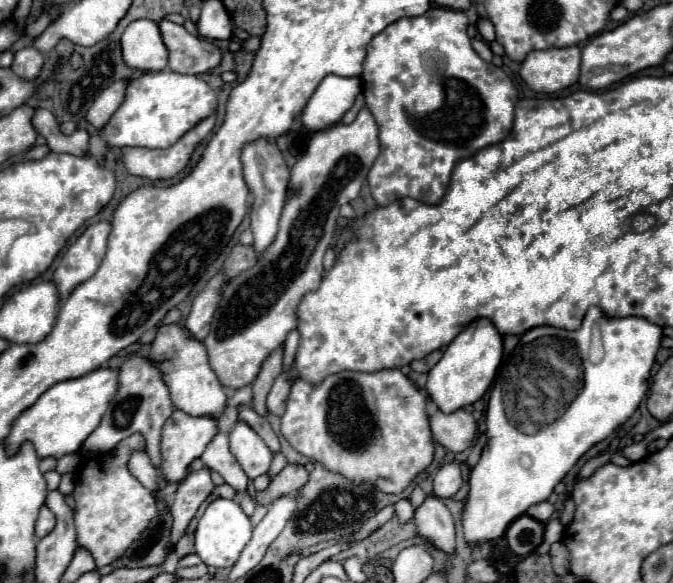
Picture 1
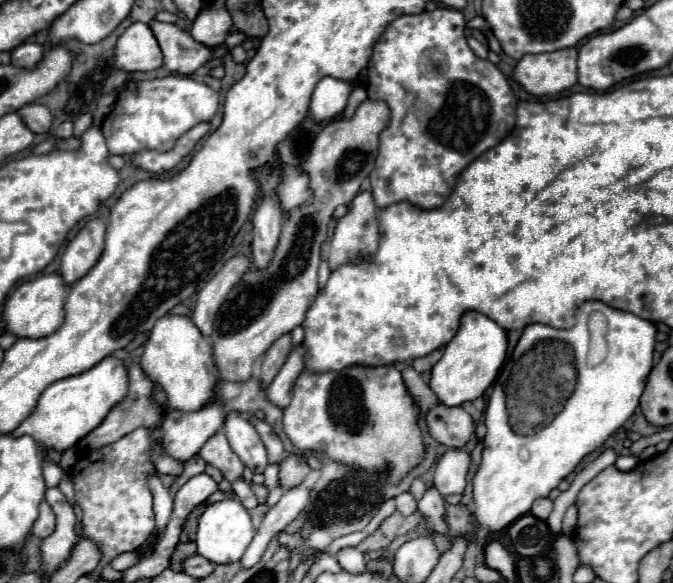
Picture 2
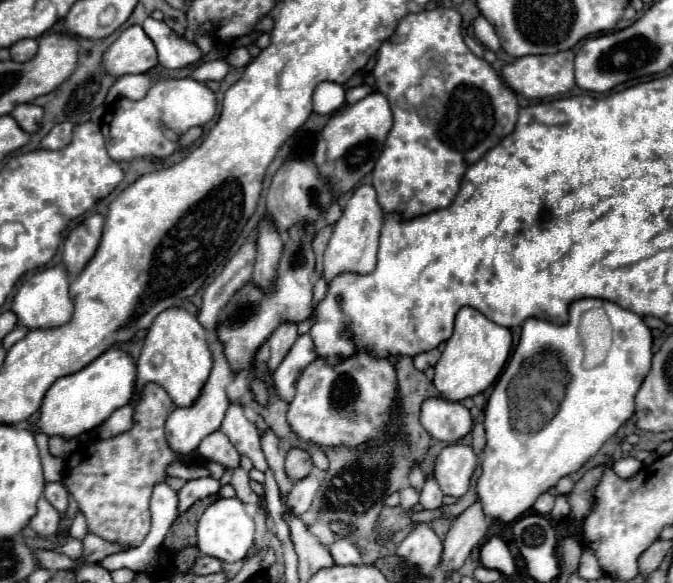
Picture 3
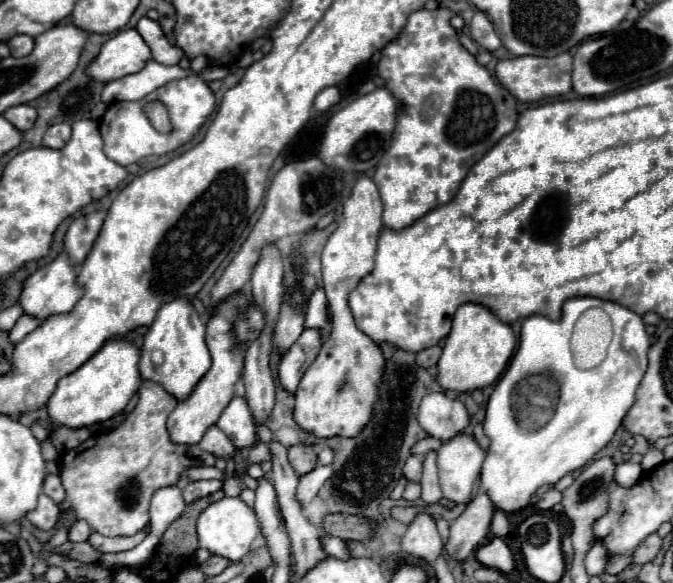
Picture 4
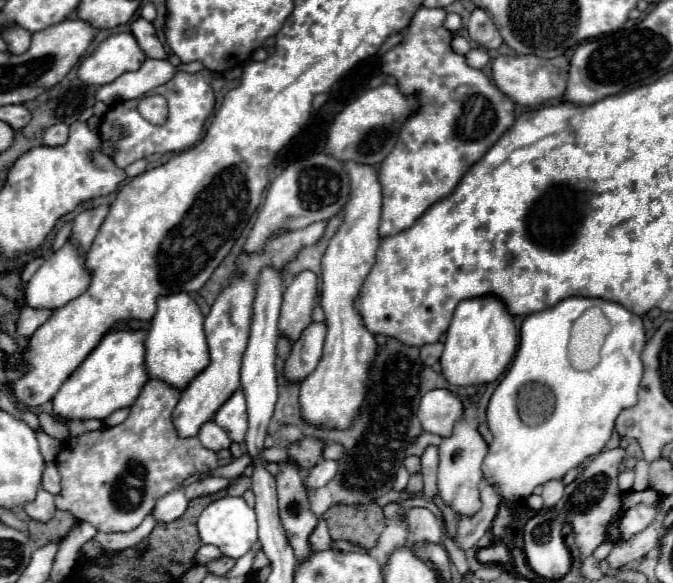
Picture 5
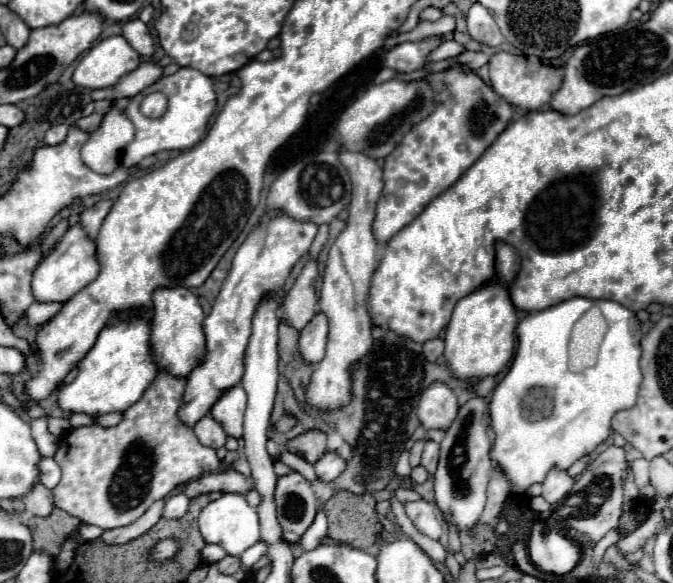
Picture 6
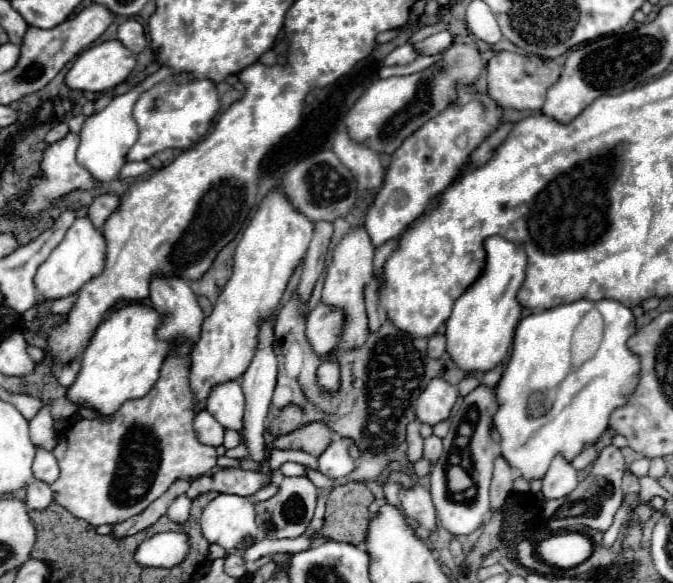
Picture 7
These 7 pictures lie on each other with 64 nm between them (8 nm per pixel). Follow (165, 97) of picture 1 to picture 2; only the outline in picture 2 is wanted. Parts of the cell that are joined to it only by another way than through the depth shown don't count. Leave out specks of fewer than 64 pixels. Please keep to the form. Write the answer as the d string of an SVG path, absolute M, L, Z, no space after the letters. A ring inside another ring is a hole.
M190 76L144 80L138 84L138 92L120 90L114 108L102 120L102 132L110 154L132 156L144 150L168 152L174 148L176 138L180 138L184 132L200 122L210 122L216 110L218 94L210 86Z

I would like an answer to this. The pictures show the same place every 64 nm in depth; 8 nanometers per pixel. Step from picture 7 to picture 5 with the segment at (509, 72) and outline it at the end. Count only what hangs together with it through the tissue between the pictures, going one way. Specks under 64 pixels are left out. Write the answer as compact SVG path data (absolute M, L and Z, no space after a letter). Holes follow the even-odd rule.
M496 56L492 62L492 80L502 94L506 94L514 104L520 106L540 106L548 100L556 100L566 90L568 80L568 60L564 56L544 60L538 56Z

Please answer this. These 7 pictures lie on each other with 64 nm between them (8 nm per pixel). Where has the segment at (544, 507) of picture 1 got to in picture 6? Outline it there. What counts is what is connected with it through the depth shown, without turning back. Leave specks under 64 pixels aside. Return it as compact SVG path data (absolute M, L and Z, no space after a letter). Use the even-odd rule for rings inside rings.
M554 466L548 472L546 480L542 482L542 496L544 496L544 500L550 502L550 504L562 500L564 496L568 496L568 492L572 490L574 482L576 480L572 476L568 476L566 470L560 470L558 466Z

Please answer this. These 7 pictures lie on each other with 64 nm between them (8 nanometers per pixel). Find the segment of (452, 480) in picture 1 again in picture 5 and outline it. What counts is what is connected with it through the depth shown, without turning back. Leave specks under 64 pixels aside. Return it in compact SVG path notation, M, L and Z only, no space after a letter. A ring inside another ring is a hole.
M470 404L464 408L462 418L454 424L454 432L442 440L440 444L440 466L438 466L438 496L442 502L454 508L458 516L470 518L474 516L480 506L480 484L484 480L482 474L482 460L488 452L488 444L478 432L480 426L480 414L478 414L478 404Z

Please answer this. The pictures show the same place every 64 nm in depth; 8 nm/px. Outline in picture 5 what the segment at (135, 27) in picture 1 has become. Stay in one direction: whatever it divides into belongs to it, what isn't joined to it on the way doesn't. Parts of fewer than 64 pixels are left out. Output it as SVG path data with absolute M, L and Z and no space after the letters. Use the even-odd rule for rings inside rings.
M130 32L112 34L78 66L78 80L88 86L104 86L130 70L138 70L146 60Z

